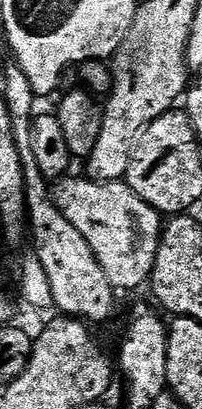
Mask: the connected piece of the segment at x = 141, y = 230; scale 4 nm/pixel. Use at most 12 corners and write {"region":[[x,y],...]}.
{"region":[[63,178],[54,204],[119,293],[147,283],[164,227],[117,180]]}

